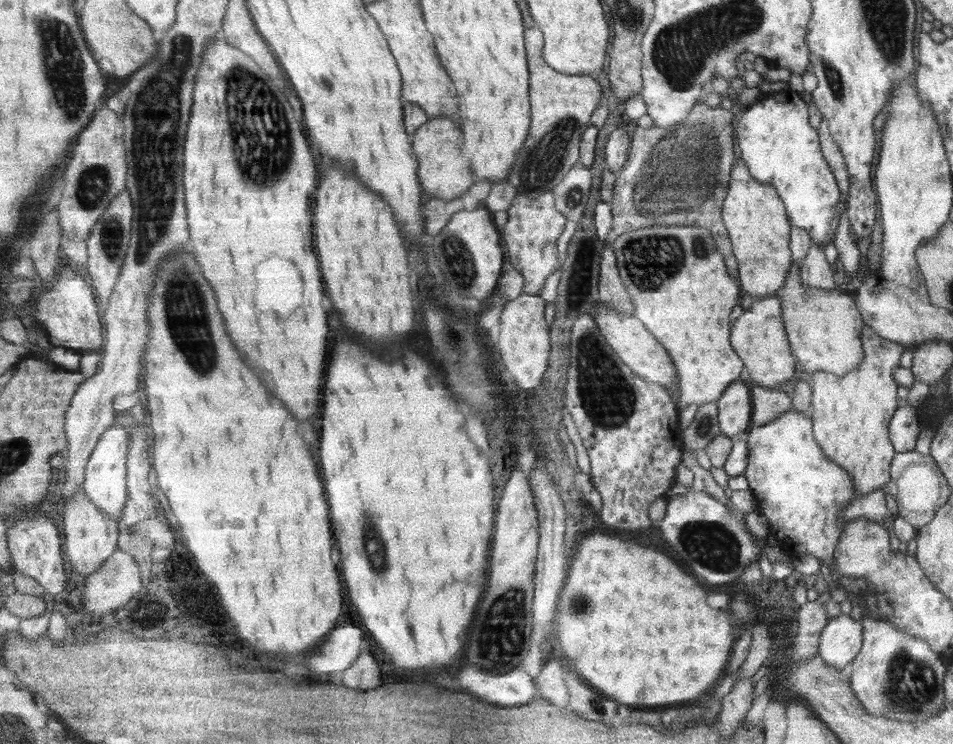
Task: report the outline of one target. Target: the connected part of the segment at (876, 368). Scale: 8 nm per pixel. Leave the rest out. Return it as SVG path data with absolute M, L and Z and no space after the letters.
M868 326L861 329L861 361L843 377L822 371L811 376L809 416L812 437L821 452L850 477L855 496L880 489L889 480L889 467L896 453L888 439L888 424L897 408L898 385L893 381L893 368L899 367L904 347L877 336Z

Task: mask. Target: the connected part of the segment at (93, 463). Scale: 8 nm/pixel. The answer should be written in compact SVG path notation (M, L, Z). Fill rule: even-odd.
M121 416L100 438L92 457L86 466L86 481L84 489L91 502L95 503L105 514L117 522L124 515L124 508L129 500L128 494L128 456L130 437L127 420ZM128 498L128 500L127 500Z

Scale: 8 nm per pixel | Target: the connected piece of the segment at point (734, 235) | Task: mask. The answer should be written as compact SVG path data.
M741 158L732 164L731 178L723 202L723 221L739 265L741 292L750 294L755 299L771 297L782 287L792 263L788 247L791 224L775 189L757 181L748 172L748 167Z

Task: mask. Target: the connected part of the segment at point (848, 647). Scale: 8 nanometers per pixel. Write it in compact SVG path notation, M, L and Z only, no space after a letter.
M839 613L825 623L819 635L817 654L838 671L849 664L861 646L861 623Z

